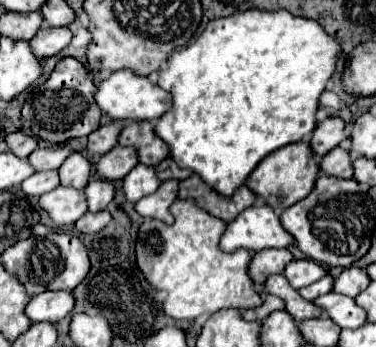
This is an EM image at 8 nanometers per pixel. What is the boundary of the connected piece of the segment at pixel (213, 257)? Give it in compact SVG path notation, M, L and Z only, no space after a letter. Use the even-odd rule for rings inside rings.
M177 199L169 211L175 217L173 225L165 225L157 219L143 221L135 241L137 267L145 273L153 289L167 293L163 299L165 315L175 321L191 321L203 313L217 313L221 309L245 311L261 305L261 297L253 289L253 281L247 273L251 255L245 249L223 253L217 245L227 223L211 217L189 199Z

